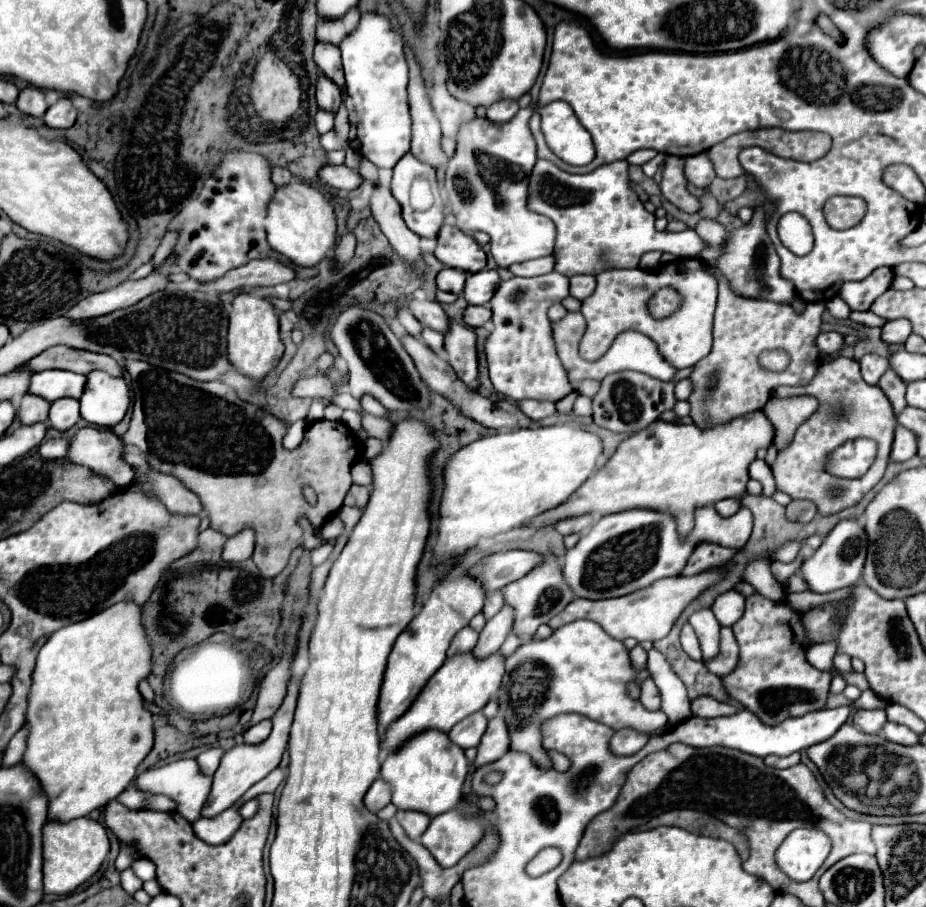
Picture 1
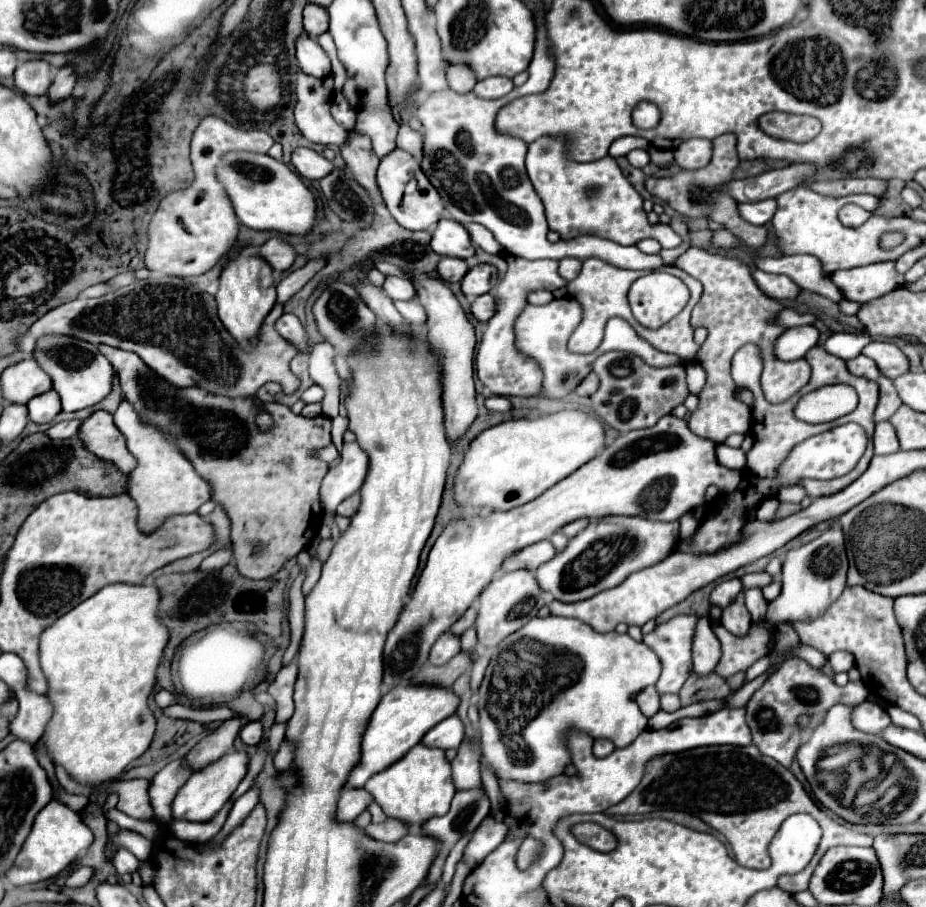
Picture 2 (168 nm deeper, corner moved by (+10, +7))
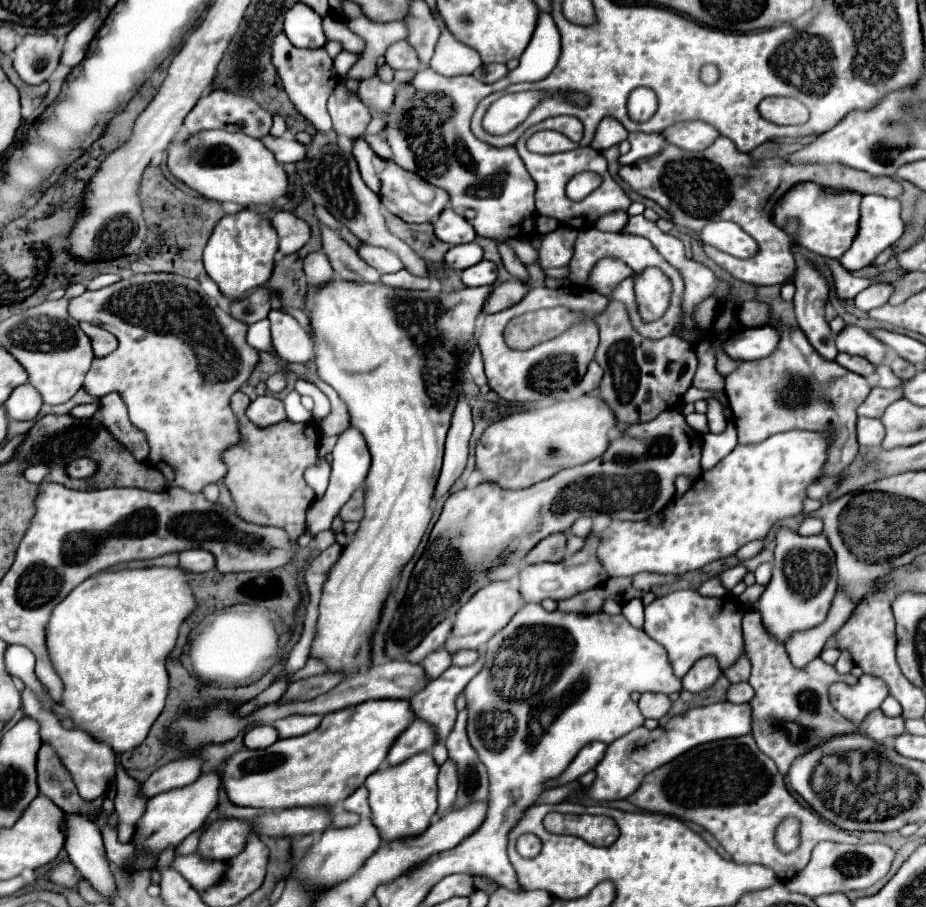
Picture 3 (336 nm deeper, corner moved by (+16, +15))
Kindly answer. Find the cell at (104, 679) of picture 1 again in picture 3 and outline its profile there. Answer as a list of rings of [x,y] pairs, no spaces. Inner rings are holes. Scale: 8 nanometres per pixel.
[[[118,569],[98,575],[86,579],[56,605],[46,625],[46,649],[52,667],[64,683],[62,707],[70,711],[72,727],[106,743],[114,753],[126,753],[146,739],[152,723],[164,709],[168,691],[164,661],[176,643],[180,623],[194,609],[194,597],[182,569]]]

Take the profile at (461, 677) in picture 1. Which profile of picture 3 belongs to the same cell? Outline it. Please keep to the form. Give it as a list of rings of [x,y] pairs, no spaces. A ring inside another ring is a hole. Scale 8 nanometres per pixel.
[[[376,699],[322,717],[322,723],[300,737],[280,739],[268,749],[242,749],[222,769],[222,785],[236,805],[290,809],[330,805],[352,795],[364,779],[380,769],[396,737],[416,719],[406,699]]]

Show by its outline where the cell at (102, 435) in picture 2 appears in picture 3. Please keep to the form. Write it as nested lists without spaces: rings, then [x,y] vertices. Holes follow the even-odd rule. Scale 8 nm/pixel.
[[[116,393],[104,395],[100,399],[100,413],[96,413],[96,419],[134,455],[136,461],[146,461],[148,457],[148,443],[140,429],[136,429],[130,419],[126,405]]]

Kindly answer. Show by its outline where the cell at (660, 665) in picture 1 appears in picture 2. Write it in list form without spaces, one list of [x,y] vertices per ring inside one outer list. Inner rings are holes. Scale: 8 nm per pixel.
[[[676,615],[666,623],[660,623],[652,633],[643,636],[643,642],[656,651],[662,661],[662,675],[656,683],[658,693],[678,693],[688,675],[692,673],[692,637],[698,623],[698,615]]]

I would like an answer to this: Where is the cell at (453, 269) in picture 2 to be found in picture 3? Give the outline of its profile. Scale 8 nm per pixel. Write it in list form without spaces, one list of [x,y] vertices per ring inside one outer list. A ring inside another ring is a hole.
[[[476,243],[456,245],[456,247],[450,247],[450,251],[446,253],[444,261],[446,261],[446,265],[450,269],[462,271],[462,269],[468,269],[468,267],[476,265],[478,261],[482,261],[482,249]]]

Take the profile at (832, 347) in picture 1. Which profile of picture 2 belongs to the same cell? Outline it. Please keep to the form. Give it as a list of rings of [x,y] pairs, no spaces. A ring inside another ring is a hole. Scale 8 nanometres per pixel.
[[[812,325],[790,327],[774,343],[774,355],[780,361],[794,361],[806,355],[810,347],[818,343],[818,329]]]

